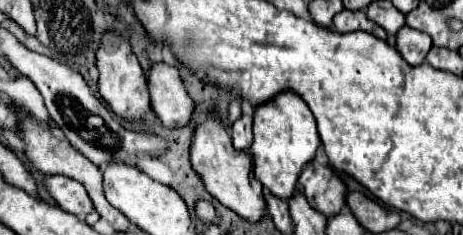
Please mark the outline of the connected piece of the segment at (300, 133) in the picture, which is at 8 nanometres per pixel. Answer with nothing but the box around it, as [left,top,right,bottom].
[250,93,320,199]

